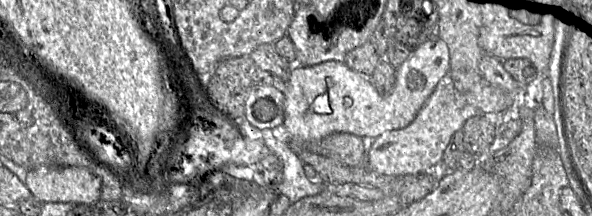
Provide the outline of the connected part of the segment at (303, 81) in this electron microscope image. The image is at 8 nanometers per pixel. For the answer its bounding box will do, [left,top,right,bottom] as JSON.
[282,37,449,142]

